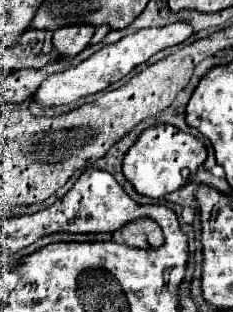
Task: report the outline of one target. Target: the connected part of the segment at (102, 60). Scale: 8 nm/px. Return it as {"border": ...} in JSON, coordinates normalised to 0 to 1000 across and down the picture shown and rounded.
{"border":[[[751,71],[700,90],[622,90],[597,96],[562,115],[536,115],[528,128],[442,147],[425,167],[408,167],[399,179],[382,179],[373,192],[356,192],[339,212],[322,218],[288,218],[253,237],[219,237],[150,295],[142,321],[176,340],[176,346],[210,346],[210,340],[253,340],[253,333],[305,333],[322,321],[339,321],[348,308],[382,308],[382,301],[416,301],[433,288],[451,288],[468,269],[519,256],[528,244],[545,244],[579,212],[631,199],[657,173],[674,173],[682,160],[708,160],[725,147],[777,141],[794,135],[811,115],[828,109],[820,77],[794,71]]]}

